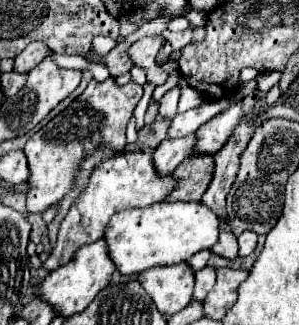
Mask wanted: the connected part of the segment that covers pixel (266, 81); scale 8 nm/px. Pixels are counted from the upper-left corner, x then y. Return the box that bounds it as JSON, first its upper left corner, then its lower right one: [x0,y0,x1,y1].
[256,71,281,92]

